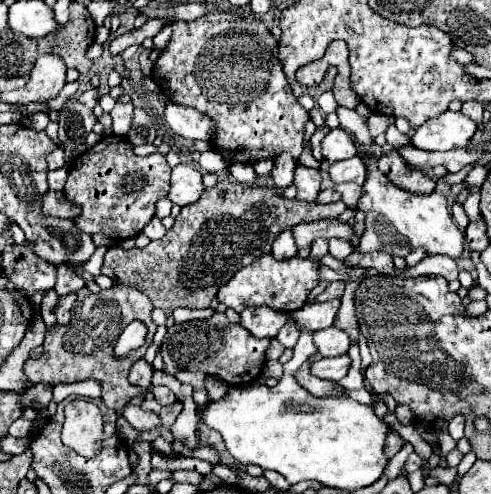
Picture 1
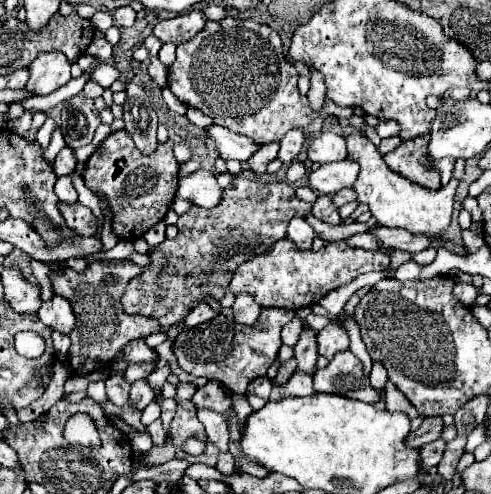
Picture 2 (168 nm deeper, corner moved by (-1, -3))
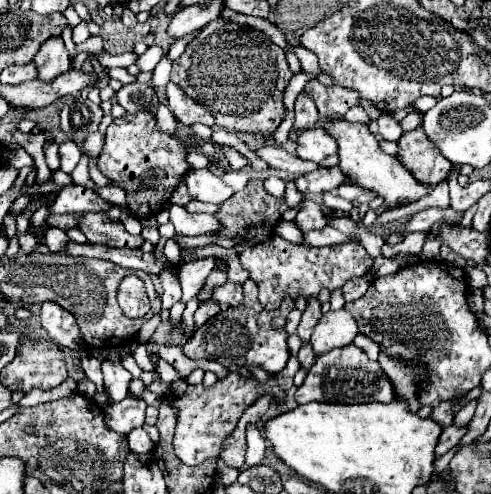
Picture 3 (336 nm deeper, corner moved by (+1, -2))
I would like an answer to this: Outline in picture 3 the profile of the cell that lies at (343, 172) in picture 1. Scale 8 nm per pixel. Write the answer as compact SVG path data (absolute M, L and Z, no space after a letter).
M338 165L332 167L318 167L312 173L300 175L296 179L296 187L302 195L316 195L316 193L328 193L334 191L344 183L344 173L340 171Z

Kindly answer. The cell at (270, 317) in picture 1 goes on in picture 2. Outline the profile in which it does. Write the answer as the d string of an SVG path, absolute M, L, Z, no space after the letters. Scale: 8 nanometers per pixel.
M242 292L236 296L232 310L234 310L234 320L238 320L240 324L254 324L254 320L260 314L260 306L254 302L254 298Z

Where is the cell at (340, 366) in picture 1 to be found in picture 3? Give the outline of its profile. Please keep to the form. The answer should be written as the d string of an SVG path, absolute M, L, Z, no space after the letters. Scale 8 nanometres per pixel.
M348 345L328 355L320 355L314 367L308 371L304 383L296 391L298 403L308 401L330 401L330 403L390 403L394 399L394 389L378 363L368 361L366 353L356 345Z

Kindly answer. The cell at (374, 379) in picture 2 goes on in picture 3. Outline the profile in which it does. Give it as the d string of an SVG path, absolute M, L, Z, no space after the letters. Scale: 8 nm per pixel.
M358 333L353 343L356 345L356 347L360 347L360 349L362 349L362 351L368 355L368 359L370 359L370 361L378 361L380 349L376 347L376 343L372 343L372 341L370 341L369 337L366 337L366 335L360 335L360 333Z

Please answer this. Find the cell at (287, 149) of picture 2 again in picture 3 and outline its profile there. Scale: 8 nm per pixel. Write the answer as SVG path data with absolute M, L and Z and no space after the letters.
M300 93L298 99L296 99L294 115L296 115L296 121L294 121L294 129L296 129L296 131L314 127L316 121L318 121L316 105L314 105L314 101L312 101L308 95L304 95L304 93Z

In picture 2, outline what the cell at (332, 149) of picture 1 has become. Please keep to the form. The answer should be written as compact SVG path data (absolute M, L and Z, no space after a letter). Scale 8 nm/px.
M322 132L308 144L308 158L318 164L340 162L346 158L346 140L334 132Z

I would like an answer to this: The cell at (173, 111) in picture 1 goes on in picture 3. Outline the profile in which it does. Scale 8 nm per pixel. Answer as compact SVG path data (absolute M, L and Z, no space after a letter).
M260 145L254 153L260 159L264 159L272 169L282 169L292 175L304 175L308 171L314 171L316 167L312 161L302 161L296 155L290 155L288 151L284 151L282 147L274 147L274 145Z

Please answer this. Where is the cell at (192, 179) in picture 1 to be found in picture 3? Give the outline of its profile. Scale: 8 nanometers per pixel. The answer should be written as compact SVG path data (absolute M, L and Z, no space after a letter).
M192 169L188 173L188 193L192 199L204 201L204 203L224 203L234 191L216 175L212 175L208 169Z

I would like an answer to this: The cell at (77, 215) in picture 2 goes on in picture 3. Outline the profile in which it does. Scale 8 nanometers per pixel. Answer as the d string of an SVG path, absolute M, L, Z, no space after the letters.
M76 213L76 217L78 229L90 243L110 247L140 247L144 243L140 235L130 235L122 223L112 223L106 213Z

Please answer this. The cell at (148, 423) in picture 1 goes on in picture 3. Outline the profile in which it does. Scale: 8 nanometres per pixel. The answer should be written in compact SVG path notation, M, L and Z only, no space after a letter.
M104 361L102 373L104 373L104 387L108 391L110 401L124 399L128 395L128 385L132 381L132 375L122 367L122 363Z

